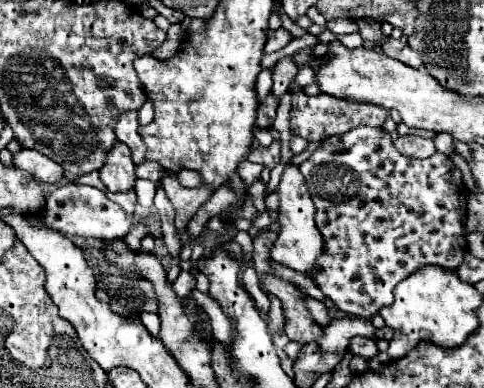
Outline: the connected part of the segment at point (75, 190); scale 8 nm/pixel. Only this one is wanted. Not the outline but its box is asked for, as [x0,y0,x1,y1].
[25,183,151,241]

